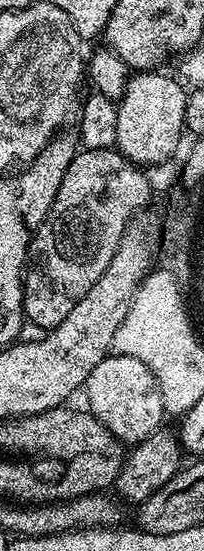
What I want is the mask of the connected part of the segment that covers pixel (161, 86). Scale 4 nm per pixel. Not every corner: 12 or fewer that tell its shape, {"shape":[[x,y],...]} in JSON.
{"shape":[[135,72],[118,101],[117,148],[165,163],[185,136],[187,92]]}

